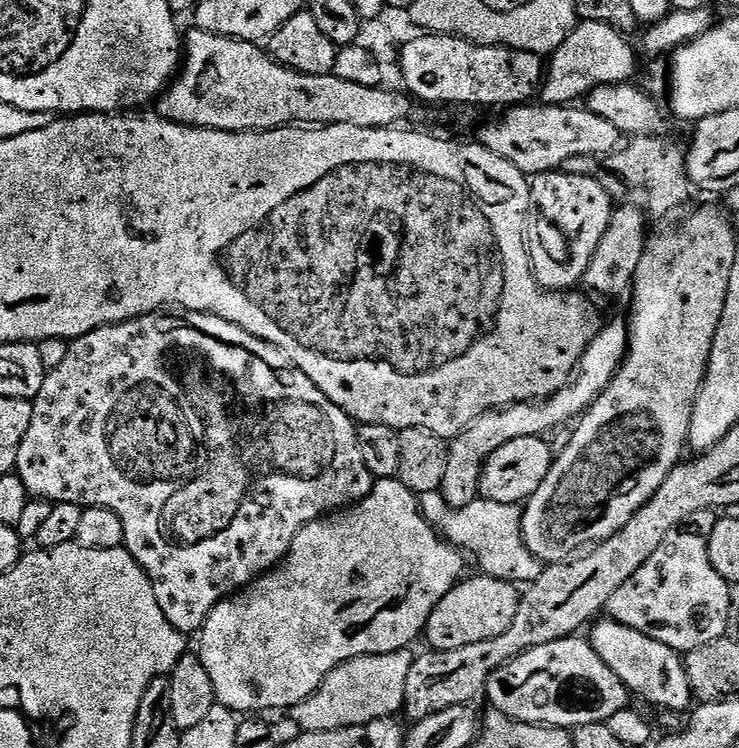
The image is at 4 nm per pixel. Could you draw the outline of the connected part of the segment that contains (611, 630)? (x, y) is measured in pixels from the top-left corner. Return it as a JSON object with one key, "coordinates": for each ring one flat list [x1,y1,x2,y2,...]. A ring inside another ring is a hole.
{"coordinates":[[611,618,601,619,593,623,591,628,590,643,593,650,600,655,602,662,606,662,606,666,610,666,610,670,614,670,614,674,618,674,629,693,636,695,637,692,650,703,673,708,676,712,682,711,688,703,693,703,692,687,681,653]]}

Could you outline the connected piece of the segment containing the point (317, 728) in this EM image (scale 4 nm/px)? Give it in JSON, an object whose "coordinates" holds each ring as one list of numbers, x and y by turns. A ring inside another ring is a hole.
{"coordinates":[[411,647,399,648,381,656,359,656,339,664,325,678,320,689,291,709,290,716,300,732,325,732,346,726,374,722,383,716,396,716,403,709,406,680,414,659]]}

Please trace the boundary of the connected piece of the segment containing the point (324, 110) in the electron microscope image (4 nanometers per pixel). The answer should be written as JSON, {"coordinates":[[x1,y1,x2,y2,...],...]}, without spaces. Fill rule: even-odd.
{"coordinates":[[193,27,191,31,192,33,189,36,187,33,186,36,186,67,173,79,166,95,159,101,161,104,158,115,162,120,187,124,189,128,213,128,219,132,271,130,291,125,293,122,300,126,353,124,359,128,390,128,399,125,399,120,406,119,412,112,413,101,403,91,387,92,387,87,384,86,358,86,354,82,339,80,335,74,307,76,304,72,296,72,277,62,265,49,265,53,260,49,263,47,259,43,234,40,231,36,204,32,198,27]]}

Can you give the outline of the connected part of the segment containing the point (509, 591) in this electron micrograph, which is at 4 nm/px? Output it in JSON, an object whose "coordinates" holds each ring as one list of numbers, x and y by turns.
{"coordinates":[[475,575,461,579,460,583,455,584,438,602,438,606,434,606,426,629,429,649,438,652,458,650,462,646,471,646,473,642,498,638,506,634,506,630,510,630,510,622,514,622,514,614,518,614,520,605,521,593,516,592,517,585,511,580]]}

